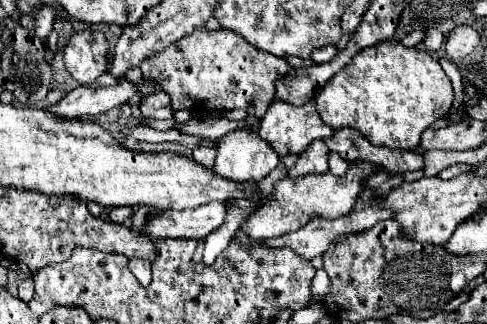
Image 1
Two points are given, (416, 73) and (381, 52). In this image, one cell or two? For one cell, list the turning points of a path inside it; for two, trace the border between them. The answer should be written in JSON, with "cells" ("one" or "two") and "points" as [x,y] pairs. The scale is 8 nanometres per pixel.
{"cells":"one","points":[[397,66]]}

